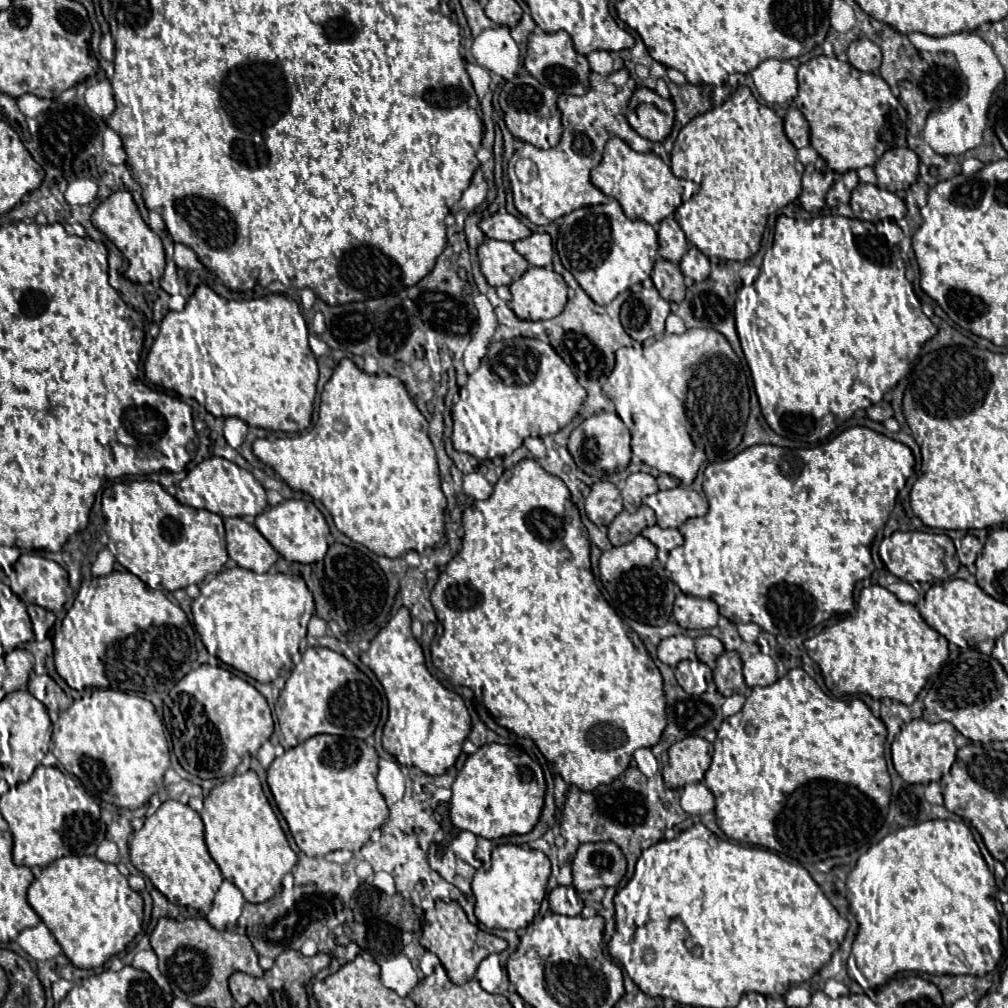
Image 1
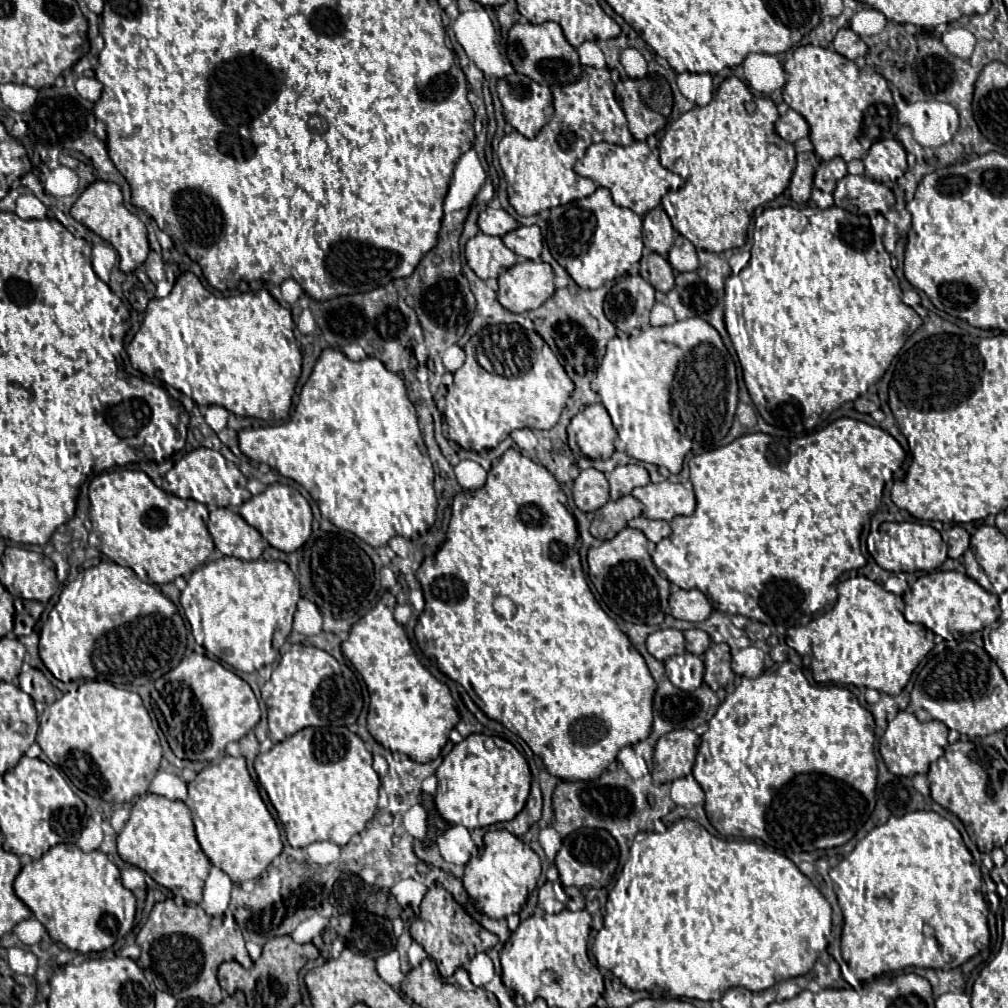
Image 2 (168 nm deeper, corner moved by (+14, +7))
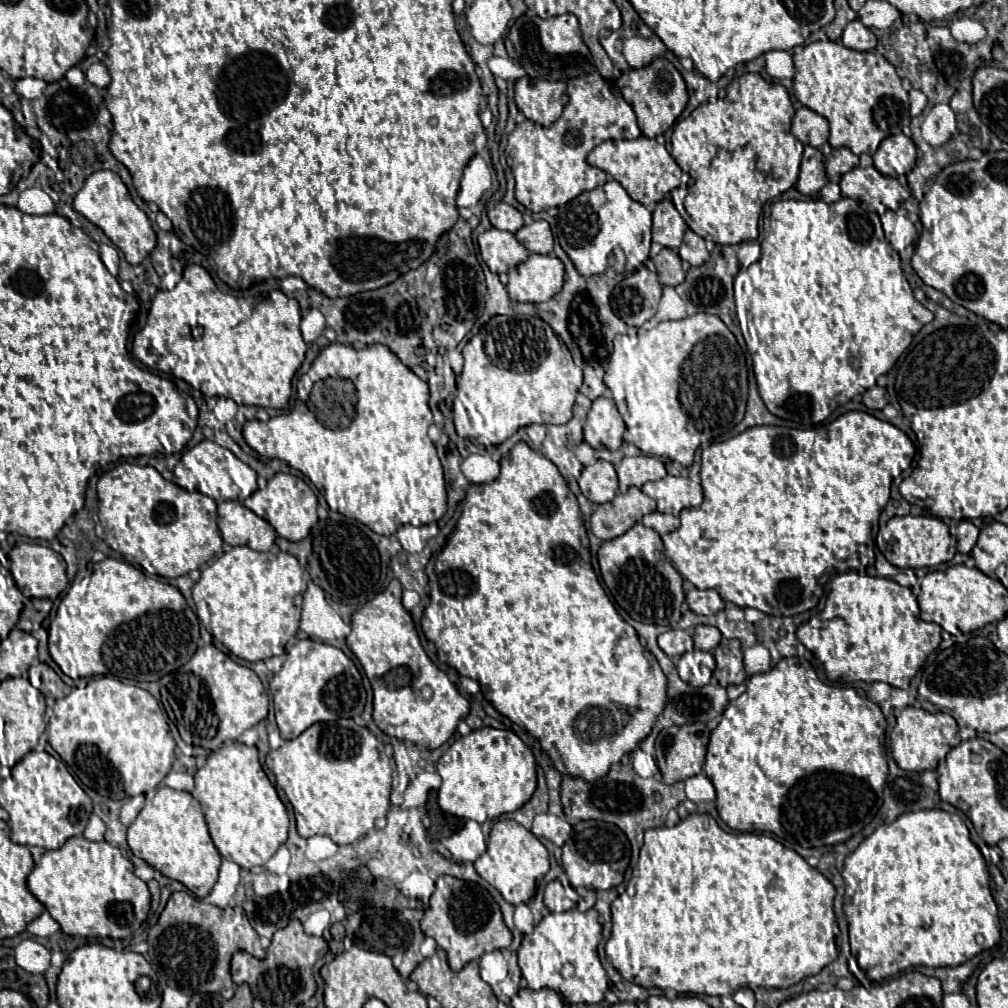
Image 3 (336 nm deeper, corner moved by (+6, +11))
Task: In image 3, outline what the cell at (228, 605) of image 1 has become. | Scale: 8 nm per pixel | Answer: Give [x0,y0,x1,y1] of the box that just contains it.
[193,547,305,663]

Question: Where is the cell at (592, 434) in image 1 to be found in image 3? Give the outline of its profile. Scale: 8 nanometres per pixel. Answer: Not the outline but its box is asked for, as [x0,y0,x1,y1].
[583,397,625,449]

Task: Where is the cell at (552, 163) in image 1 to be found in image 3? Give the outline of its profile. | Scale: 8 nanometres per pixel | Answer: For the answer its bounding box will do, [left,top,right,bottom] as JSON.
[505,69,641,213]

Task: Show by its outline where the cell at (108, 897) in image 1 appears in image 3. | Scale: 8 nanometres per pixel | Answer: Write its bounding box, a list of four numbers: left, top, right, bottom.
[27,837,149,939]

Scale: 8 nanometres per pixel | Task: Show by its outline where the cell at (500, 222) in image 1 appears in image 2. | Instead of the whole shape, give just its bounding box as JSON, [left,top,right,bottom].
[479,209,519,237]

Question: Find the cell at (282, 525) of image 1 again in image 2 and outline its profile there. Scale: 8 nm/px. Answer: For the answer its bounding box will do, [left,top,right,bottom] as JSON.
[239,483,313,551]

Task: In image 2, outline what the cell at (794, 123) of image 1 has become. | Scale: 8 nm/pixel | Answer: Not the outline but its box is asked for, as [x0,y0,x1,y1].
[775,109,809,143]

